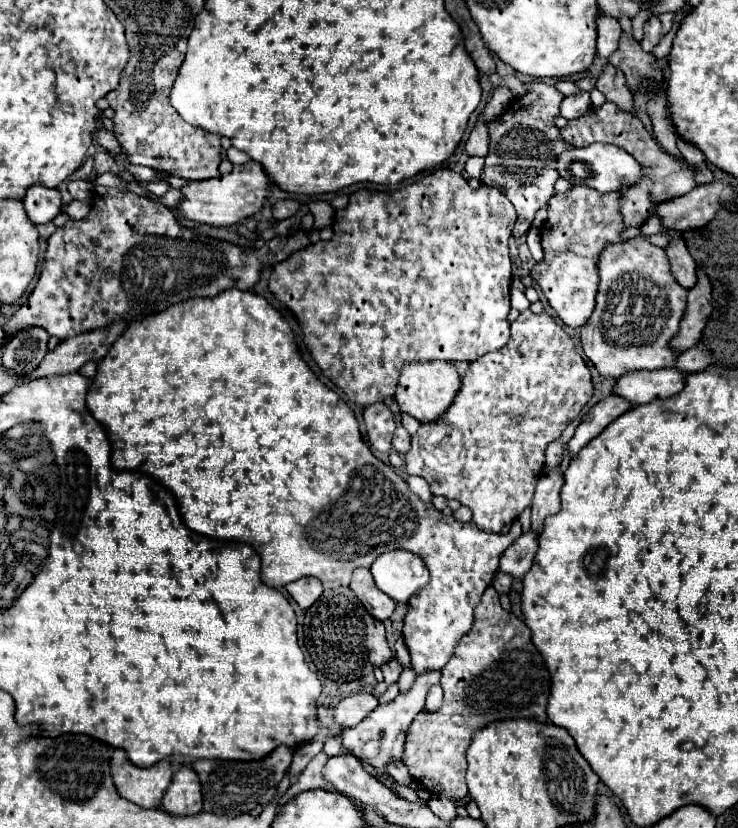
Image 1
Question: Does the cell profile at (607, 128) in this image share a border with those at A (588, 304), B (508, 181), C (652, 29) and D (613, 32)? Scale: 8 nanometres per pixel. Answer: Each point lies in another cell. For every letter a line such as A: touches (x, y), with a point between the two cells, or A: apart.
A: touches (620, 211)
B: touches (563, 139)
C: apart
D: apart

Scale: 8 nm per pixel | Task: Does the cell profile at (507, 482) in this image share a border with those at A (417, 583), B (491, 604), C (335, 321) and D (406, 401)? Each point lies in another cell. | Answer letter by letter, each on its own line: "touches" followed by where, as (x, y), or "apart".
A: apart
B: apart
C: touches (497, 349)
D: touches (449, 407)

